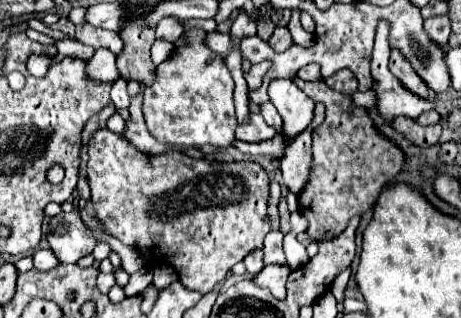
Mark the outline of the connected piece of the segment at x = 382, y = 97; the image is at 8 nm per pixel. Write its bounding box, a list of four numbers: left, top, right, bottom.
[371,22,435,122]

